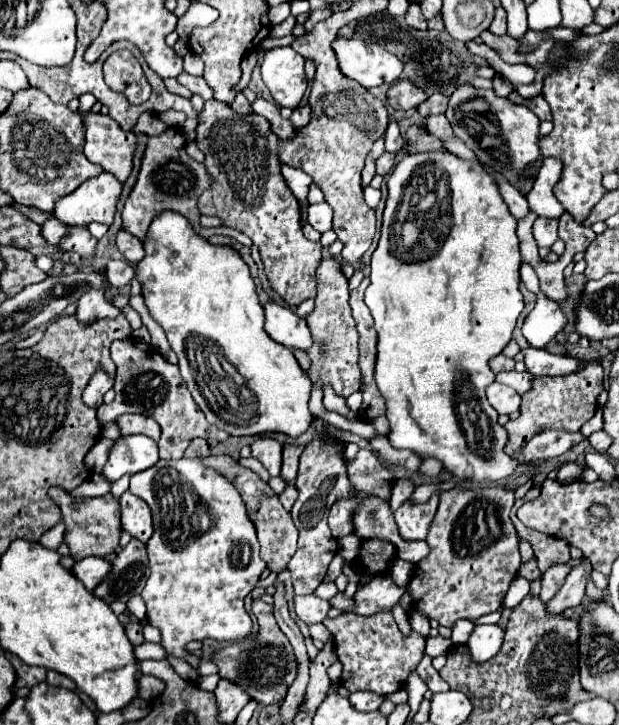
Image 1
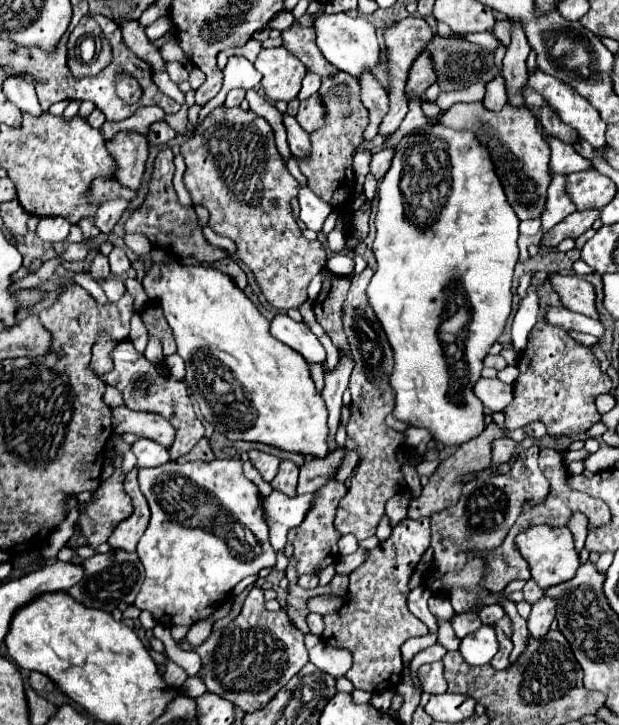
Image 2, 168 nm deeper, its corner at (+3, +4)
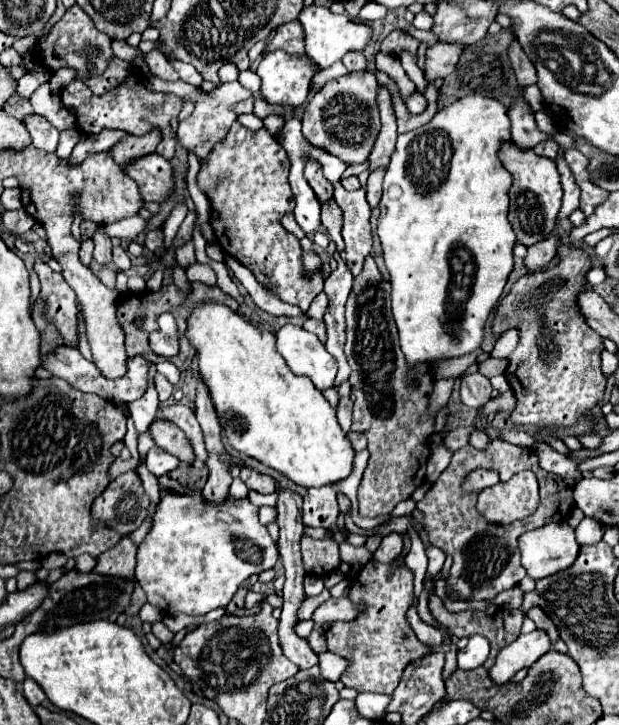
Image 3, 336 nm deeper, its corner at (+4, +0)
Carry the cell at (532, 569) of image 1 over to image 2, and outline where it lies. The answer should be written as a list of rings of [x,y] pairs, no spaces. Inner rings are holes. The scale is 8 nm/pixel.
[[[529,579],[523,587],[523,595],[525,595],[525,601],[529,605],[533,605],[533,603],[537,603],[537,599],[541,599],[543,591],[541,591],[541,587],[537,587],[537,583],[533,583],[533,579]]]

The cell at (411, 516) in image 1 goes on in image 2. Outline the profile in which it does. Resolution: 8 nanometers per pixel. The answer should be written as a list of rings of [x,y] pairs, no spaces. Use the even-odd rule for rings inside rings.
[[[405,519],[397,527],[387,541],[379,543],[379,547],[367,551],[367,559],[349,575],[349,617],[347,621],[341,615],[325,615],[325,631],[321,639],[327,645],[347,647],[353,653],[353,667],[347,671],[347,679],[363,691],[379,693],[385,689],[393,689],[401,681],[403,661],[401,661],[401,645],[409,637],[427,635],[429,629],[423,621],[419,621],[407,609],[409,595],[409,577],[429,547],[431,531],[429,519]]]

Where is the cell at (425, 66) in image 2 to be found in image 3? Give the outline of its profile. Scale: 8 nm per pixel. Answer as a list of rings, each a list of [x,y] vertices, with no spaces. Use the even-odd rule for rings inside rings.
[[[436,43],[428,47],[424,61],[424,77],[428,81],[448,77],[460,59],[460,51],[462,51],[460,45],[450,45],[450,43]]]

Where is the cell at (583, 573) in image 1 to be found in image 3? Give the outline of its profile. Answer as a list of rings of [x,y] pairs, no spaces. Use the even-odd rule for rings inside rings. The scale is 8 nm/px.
[[[536,629],[528,635],[520,635],[514,643],[510,643],[498,653],[498,659],[488,673],[494,683],[508,683],[516,671],[520,671],[522,667],[530,667],[548,649],[550,639],[546,631]]]

